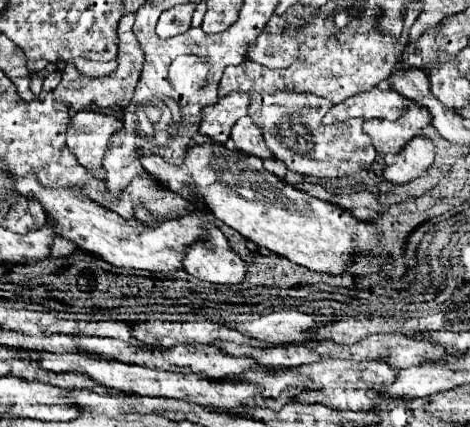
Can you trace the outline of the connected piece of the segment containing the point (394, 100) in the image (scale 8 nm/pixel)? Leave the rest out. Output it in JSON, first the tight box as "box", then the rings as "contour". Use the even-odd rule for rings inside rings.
{"box":[323,88,407,124],"contour":[[[371,88],[367,92],[359,92],[351,96],[349,100],[333,106],[327,114],[323,124],[333,124],[333,122],[343,122],[355,116],[363,118],[387,118],[387,120],[397,120],[401,114],[407,112],[407,106],[403,106],[403,96],[385,90],[385,88]]]}

